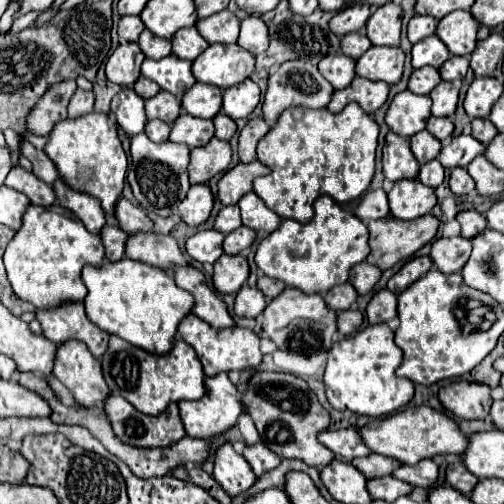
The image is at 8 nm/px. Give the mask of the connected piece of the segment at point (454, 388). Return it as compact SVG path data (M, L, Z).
M457 380L439 390L441 404L463 420L479 420L489 414L491 408L491 394L489 386L477 382Z

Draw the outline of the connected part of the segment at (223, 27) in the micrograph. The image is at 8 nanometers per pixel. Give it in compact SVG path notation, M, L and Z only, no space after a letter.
M221 10L219 14L197 20L197 30L209 44L215 44L215 42L217 44L235 44L239 38L239 18L229 10Z

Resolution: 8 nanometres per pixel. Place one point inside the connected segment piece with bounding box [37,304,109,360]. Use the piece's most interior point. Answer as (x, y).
(70, 323)

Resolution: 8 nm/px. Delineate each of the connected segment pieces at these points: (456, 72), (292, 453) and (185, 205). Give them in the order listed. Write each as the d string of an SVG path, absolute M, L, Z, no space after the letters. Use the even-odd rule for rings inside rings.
M451 56L451 58L439 68L439 74L441 74L443 80L455 82L455 80L463 80L463 78L465 78L467 68L469 68L469 58L465 58L465 56Z
M259 372L249 380L243 404L247 414L253 418L263 444L277 456L297 458L315 468L323 468L335 460L335 454L317 440L317 434L329 428L331 414L319 404L315 392L311 392L303 378L283 372Z
M207 184L191 186L185 200L179 204L179 216L189 226L203 224L213 208L213 194Z

